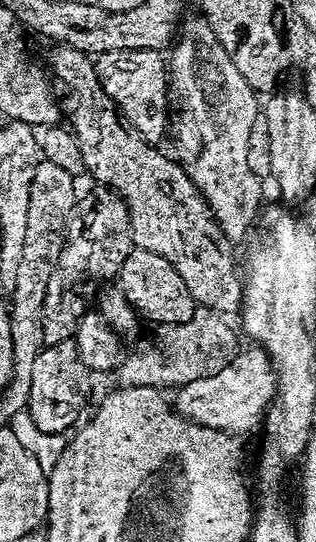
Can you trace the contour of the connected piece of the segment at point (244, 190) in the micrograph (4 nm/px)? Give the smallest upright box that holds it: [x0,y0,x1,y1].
[168,17,263,241]

